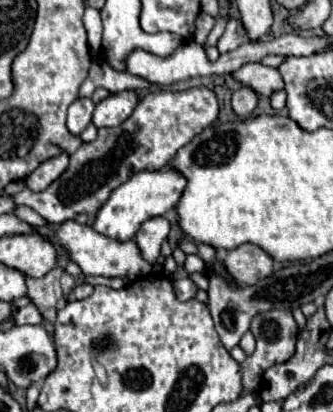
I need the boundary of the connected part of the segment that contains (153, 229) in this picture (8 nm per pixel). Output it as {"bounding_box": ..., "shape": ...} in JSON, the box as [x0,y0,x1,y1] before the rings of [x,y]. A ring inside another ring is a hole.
{"bounding_box":[135,217,171,263],"shape":[[[165,217],[147,219],[139,227],[139,231],[135,235],[135,243],[139,245],[141,255],[143,255],[145,261],[155,263],[155,259],[161,255],[161,245],[169,235],[169,227],[171,225],[169,225],[169,221]]]}

